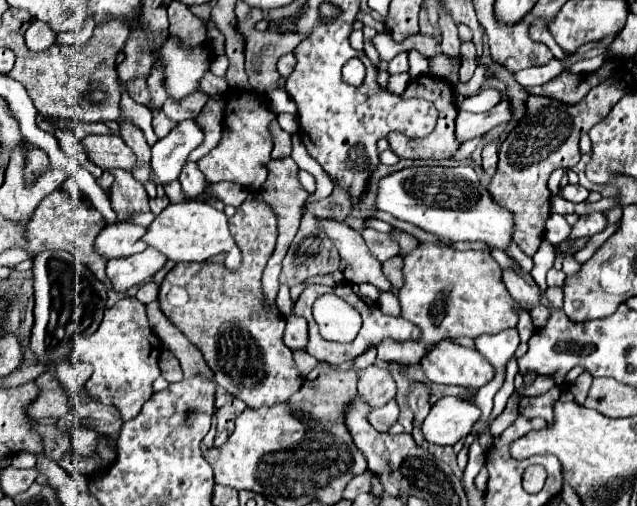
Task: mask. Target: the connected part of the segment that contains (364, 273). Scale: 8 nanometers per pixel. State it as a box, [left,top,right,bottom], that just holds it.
[316,217,392,291]

